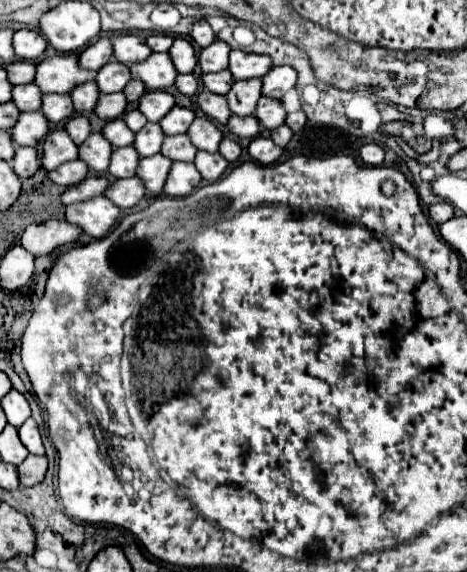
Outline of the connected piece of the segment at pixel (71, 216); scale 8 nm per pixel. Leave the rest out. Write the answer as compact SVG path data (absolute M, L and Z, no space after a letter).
M103 197L73 203L65 207L65 221L81 227L83 233L101 239L109 233L119 217L119 209Z

